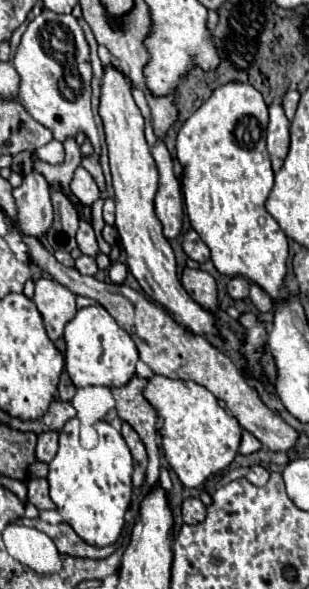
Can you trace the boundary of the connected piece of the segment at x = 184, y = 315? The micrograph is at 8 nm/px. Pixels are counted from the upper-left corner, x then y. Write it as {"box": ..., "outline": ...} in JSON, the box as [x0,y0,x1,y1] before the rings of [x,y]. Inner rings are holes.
{"box":[100,68,220,336],"outline":[[[106,68],[100,94],[100,116],[104,122],[112,184],[114,184],[114,202],[116,202],[116,230],[120,244],[128,250],[128,268],[142,286],[142,290],[162,304],[170,316],[182,324],[188,332],[196,336],[218,336],[220,328],[212,312],[202,308],[180,284],[176,274],[176,258],[170,242],[162,234],[162,224],[154,212],[154,194],[158,188],[158,170],[150,148],[144,138],[144,118],[132,98],[130,84],[126,78],[114,70]]]}

